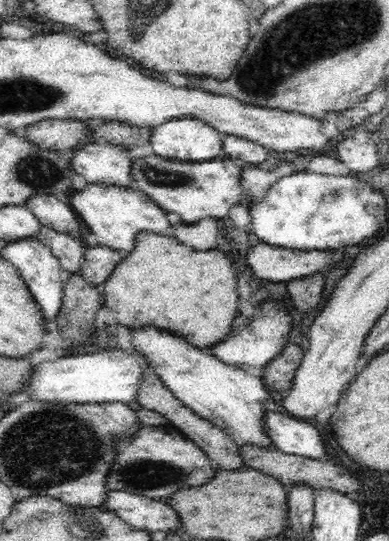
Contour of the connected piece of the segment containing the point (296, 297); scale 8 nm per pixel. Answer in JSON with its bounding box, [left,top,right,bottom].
[287,270,326,312]

